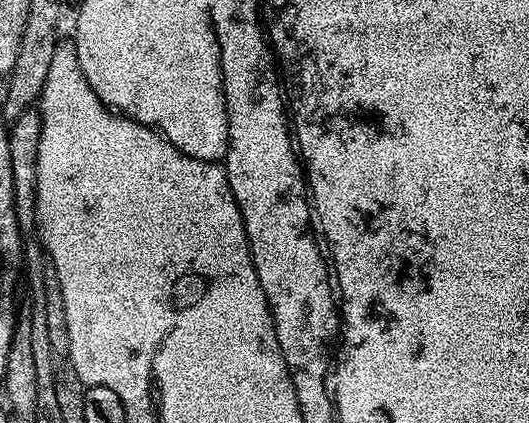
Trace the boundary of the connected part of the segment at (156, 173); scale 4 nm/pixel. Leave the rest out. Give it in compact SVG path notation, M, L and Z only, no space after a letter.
M58 46L54 50L54 56L51 59L49 74L46 75L44 89L38 99L38 107L40 106L40 141L36 144L36 232L40 235L40 240L44 243L44 248L48 251L50 266L56 271L56 277L60 283L62 290L62 302L66 310L66 326L68 327L69 346L67 359L72 360L71 371L85 386L106 386L110 390L114 390L114 394L118 394L118 398L122 398L119 394L130 386L142 372L146 360L148 360L148 394L158 394L162 388L196 388L196 396L208 396L208 384L204 384L204 380L208 380L208 376L212 376L212 372L220 372L220 376L228 376L228 368L232 368L232 364L228 364L228 352L260 352L260 348L264 348L264 352L268 352L268 356L276 356L276 352L280 349L278 346L278 338L274 335L272 327L272 306L269 304L266 294L262 290L262 282L258 282L258 274L252 265L252 251L248 245L248 235L246 234L246 226L244 219L240 213L238 202L232 193L232 183L228 181L228 174L225 165L220 162L211 160L199 160L198 158L190 158L186 153L178 151L165 136L153 130L147 124L139 124L115 110L109 110L106 105L98 98L98 94L94 94L94 90L90 86L90 82L86 82L86 74L82 74L82 70L78 66L78 54L75 47Z

